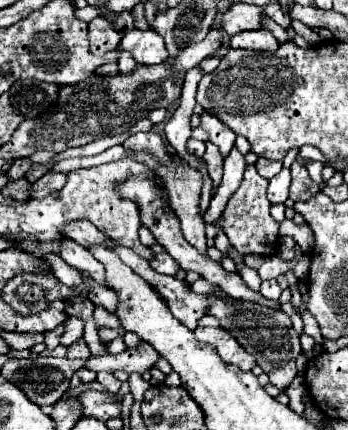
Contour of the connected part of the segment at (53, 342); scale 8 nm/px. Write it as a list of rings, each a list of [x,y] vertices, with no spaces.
[[[60,324],[60,326],[56,326],[56,330],[50,330],[50,332],[46,332],[44,336],[44,344],[52,350],[52,348],[56,348],[58,344],[60,344],[60,338],[62,338],[62,334],[64,334],[64,328],[66,328],[66,324]]]

